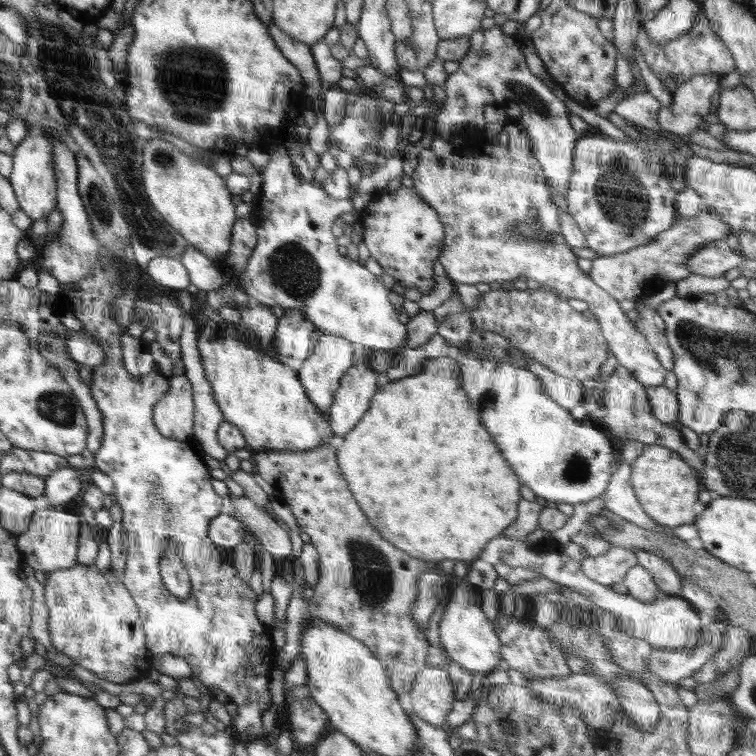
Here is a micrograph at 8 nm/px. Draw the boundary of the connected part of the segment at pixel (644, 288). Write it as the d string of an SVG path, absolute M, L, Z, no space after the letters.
M705 207L694 218L678 216L668 230L661 232L648 244L615 255L599 255L591 261L589 277L618 302L646 298L660 292L665 283L690 276L691 272L687 267L689 254L707 242L726 239L729 234L736 233Z

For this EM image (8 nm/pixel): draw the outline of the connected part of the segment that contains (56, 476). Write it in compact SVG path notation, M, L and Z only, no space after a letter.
M66 467L55 470L51 472L47 478L45 479L45 489L43 495L48 498L48 506L49 507L62 507L72 498L76 498L76 496L80 495L80 492L84 489L85 485L80 481L80 474L77 467Z

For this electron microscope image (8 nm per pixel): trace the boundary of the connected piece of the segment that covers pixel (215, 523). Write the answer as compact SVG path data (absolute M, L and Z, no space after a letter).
M220 513L210 521L207 535L216 546L226 551L227 560L230 560L232 549L243 542L245 533L245 527L238 519Z

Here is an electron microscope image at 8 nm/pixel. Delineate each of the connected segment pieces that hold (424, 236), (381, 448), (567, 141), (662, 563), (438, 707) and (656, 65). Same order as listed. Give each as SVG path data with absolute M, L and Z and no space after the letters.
M401 186L390 193L377 193L371 203L361 211L360 220L363 222L363 242L365 242L370 254L383 268L383 272L396 279L396 283L406 288L419 288L422 295L430 293L435 284L433 266L440 256L445 230L440 222L438 213L425 203L415 192L414 188Z
M454 356L431 358L424 364L422 372L386 385L381 384L371 398L370 408L364 413L360 422L345 434L344 444L336 452L337 463L347 480L351 493L359 507L362 508L361 511L368 516L369 523L378 530L378 534L384 536L394 546L398 546L400 550L408 552L410 556L431 564L444 560L444 558L452 561L463 560L467 563L478 559L486 543L502 535L503 530L512 524L513 520L516 520L517 506L523 499L520 495L521 482L518 476L502 458L492 436L488 436L486 428L482 428L478 406L468 398L466 391L460 388L458 362L456 361Z
M496 24L490 29L475 30L469 39L470 48L466 56L461 58L458 70L447 75L442 86L446 99L440 114L436 116L434 138L451 144L452 134L467 125L473 126L476 134L484 134L487 126L484 107L501 105L504 101L514 102L522 114L513 123L523 128L529 136L533 146L531 151L541 164L549 187L566 197L573 169L573 148L580 137L568 119L570 111L566 104L528 70L521 43L514 36L502 32L501 26Z
M637 550L635 555L637 564L650 572L661 594L680 597L680 592L682 592L681 576L666 559L647 550Z
M440 665L421 670L404 700L424 722L436 727L445 724L446 715L456 701L448 672Z
M701 12L697 14L693 29L677 36L676 40L669 40L666 44L654 44L643 27L639 29L636 40L638 50L658 78L662 82L672 79L677 84L677 88L695 74L719 73L723 75L737 70L732 53L726 48L724 41L711 29L709 20Z

